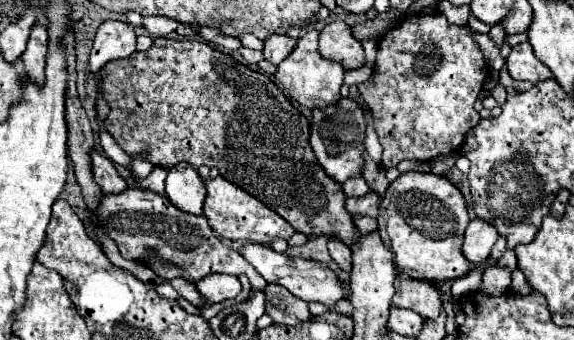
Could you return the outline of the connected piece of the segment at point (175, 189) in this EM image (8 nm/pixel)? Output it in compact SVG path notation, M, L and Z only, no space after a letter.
M179 162L169 170L165 180L165 196L183 212L203 214L205 184L197 170L187 162Z

